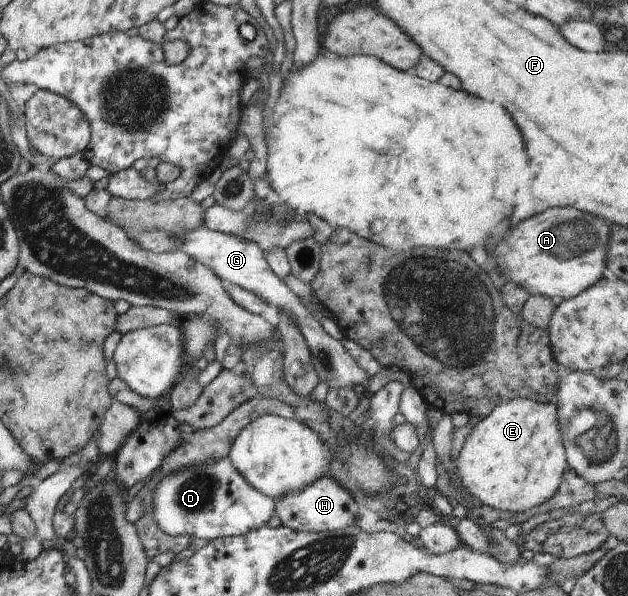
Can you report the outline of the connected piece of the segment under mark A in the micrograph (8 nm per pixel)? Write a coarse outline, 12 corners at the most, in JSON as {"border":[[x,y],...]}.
{"border":[[575,208],[512,222],[499,268],[572,299],[606,265],[609,223]]}

